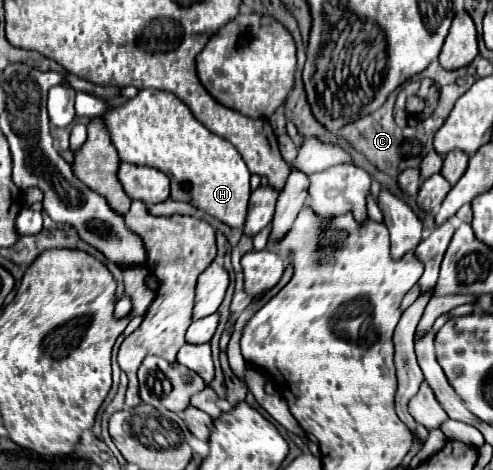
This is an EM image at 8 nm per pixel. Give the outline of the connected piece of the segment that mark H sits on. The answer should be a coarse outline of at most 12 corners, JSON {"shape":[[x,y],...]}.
{"shape":[[175,94],[107,112],[123,162],[243,228],[251,174]]}

